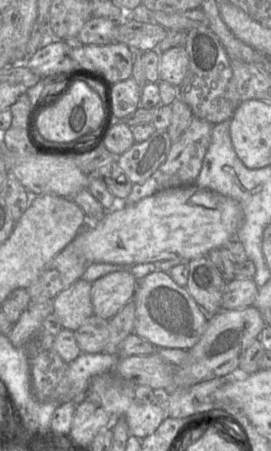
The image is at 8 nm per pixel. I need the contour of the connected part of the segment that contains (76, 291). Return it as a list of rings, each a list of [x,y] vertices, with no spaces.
[[[79,279],[53,299],[53,313],[63,328],[74,332],[94,315],[91,288],[92,283]]]

